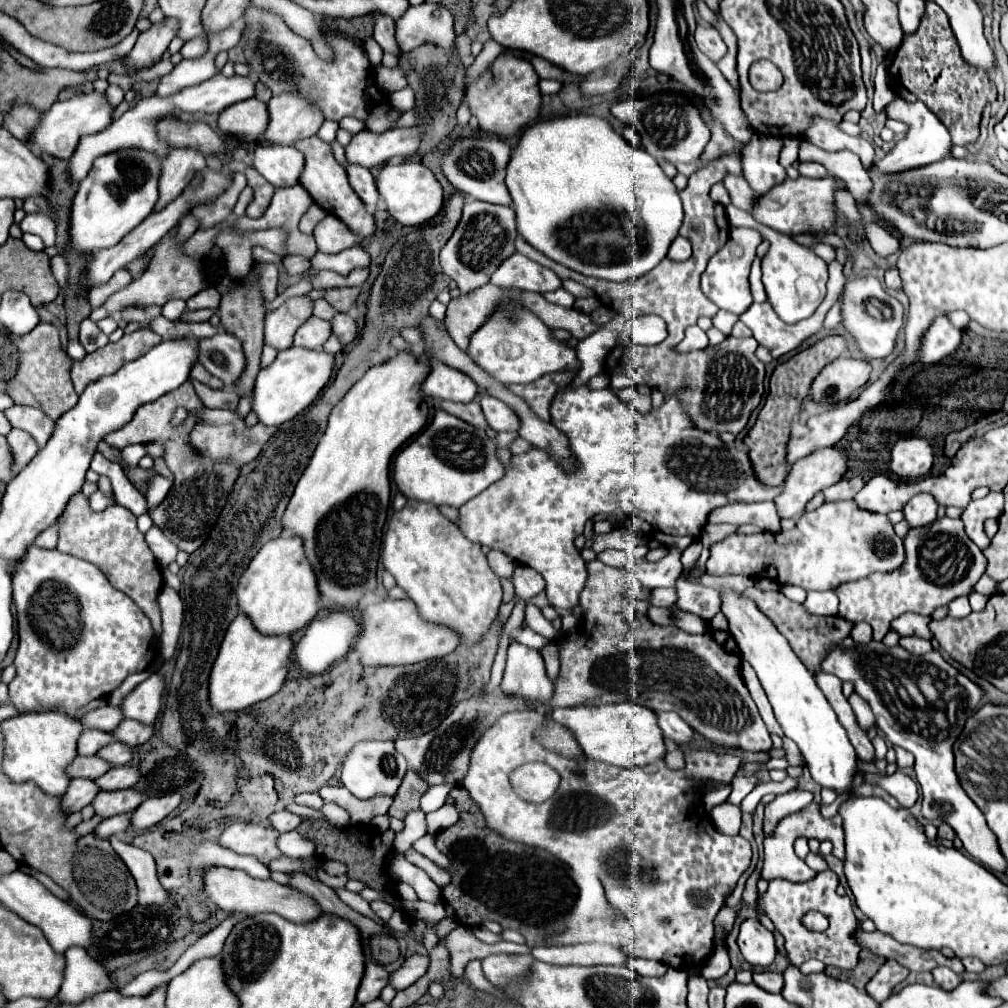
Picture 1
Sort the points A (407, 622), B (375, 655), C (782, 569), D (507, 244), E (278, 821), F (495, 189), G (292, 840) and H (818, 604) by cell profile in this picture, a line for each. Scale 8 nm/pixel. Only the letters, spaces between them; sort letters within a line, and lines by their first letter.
A B
C
D
E
F
G
H

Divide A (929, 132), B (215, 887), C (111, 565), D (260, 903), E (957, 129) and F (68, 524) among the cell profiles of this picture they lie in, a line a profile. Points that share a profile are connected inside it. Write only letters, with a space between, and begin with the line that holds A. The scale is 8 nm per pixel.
A
B D
C F
E

